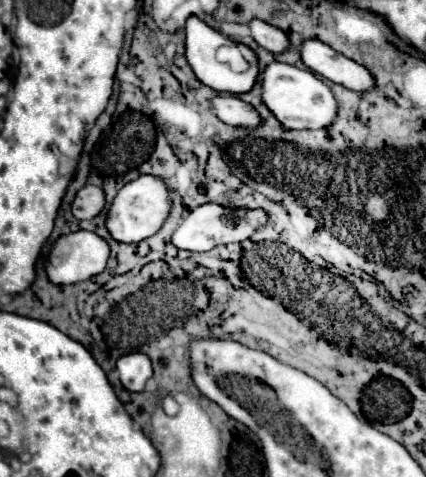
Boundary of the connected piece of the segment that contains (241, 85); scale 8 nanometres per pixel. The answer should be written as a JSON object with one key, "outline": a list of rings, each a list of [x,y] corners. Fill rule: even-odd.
{"outline":[[[190,16],[190,18],[188,18],[188,22],[186,22],[186,60],[188,60],[188,64],[192,66],[196,78],[198,78],[202,84],[206,84],[206,86],[210,86],[212,90],[216,90],[216,92],[242,94],[242,92],[248,92],[248,90],[254,86],[254,82],[256,82],[256,74],[258,74],[256,56],[254,56],[254,52],[250,52],[246,46],[242,46],[242,54],[244,54],[244,58],[248,60],[250,68],[248,68],[246,72],[234,72],[228,64],[222,64],[222,62],[216,60],[216,50],[218,50],[220,46],[230,46],[230,44],[232,44],[232,42],[230,42],[224,34],[220,34],[220,32],[214,30],[214,28],[210,28],[210,26],[204,24],[200,18],[196,18],[196,16]]]}

